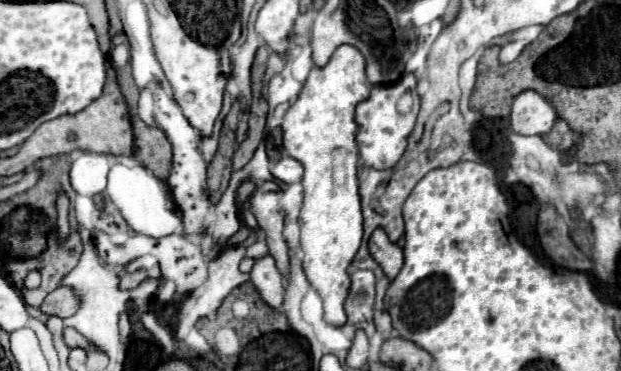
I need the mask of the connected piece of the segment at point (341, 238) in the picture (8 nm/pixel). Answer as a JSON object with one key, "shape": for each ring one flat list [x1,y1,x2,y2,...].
{"shape":[[341,45,327,65,313,67,297,101,287,109,283,117,283,147,285,151,297,159,303,169,303,207,299,215,299,227,301,227,301,249,303,249,303,271,309,279,309,283,319,291,323,297,323,309,325,309,325,321,329,325,343,325,347,315,343,311,343,301,349,293,349,275,347,267,351,265,363,237,363,217,361,217,361,205,359,205,359,183,357,183,357,165,359,165,359,153,355,143,357,123,353,119,355,105,359,101,365,101,369,97,369,81,363,67,363,55,353,45]]}

